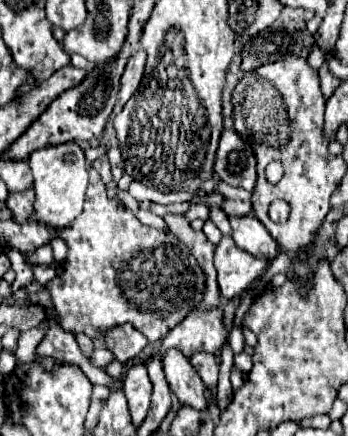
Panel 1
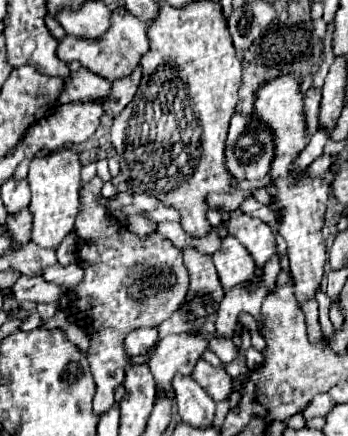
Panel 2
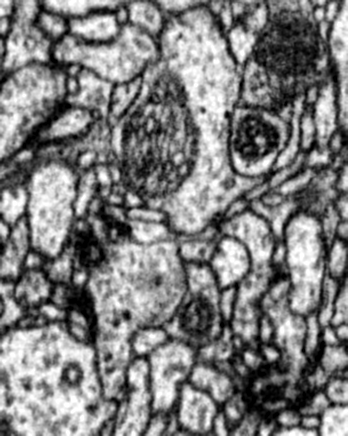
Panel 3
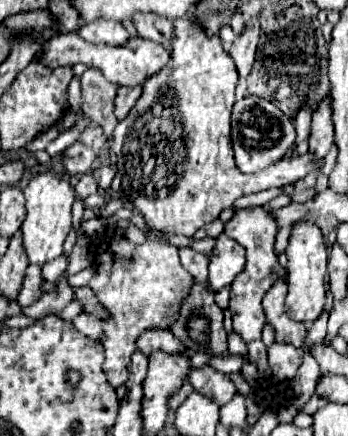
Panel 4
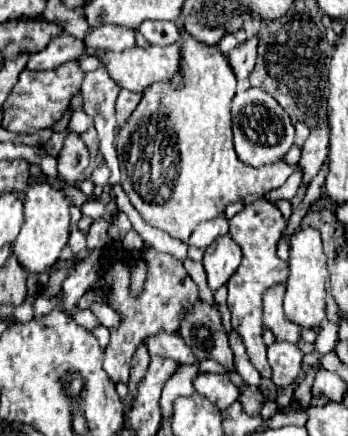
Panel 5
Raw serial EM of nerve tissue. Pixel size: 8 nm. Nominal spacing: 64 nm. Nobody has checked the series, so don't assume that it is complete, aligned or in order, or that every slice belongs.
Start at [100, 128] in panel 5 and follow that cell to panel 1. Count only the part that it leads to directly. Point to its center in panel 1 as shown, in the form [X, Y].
[0, 130]

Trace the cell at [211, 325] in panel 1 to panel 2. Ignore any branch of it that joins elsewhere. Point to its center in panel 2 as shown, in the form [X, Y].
[177, 354]

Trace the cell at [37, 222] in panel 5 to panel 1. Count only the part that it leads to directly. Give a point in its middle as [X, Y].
[61, 175]

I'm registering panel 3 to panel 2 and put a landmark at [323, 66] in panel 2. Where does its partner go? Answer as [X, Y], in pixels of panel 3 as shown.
[323, 66]

